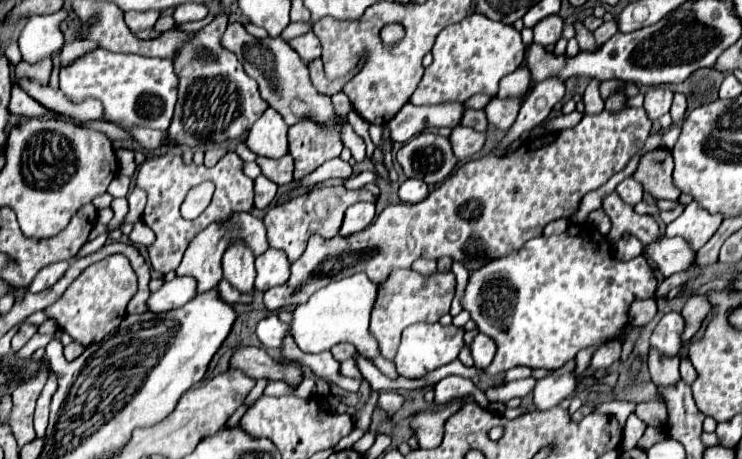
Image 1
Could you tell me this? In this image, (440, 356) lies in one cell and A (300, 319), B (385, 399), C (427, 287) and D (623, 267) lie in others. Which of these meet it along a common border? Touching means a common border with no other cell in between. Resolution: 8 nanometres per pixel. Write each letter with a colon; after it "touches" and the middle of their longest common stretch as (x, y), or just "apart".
A: touches (395, 368)
B: apart
C: touches (405, 328)
D: touches (427, 373)

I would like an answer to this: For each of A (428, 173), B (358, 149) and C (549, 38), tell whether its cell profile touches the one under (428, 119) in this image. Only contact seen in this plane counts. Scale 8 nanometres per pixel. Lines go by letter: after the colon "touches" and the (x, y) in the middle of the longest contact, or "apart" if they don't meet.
A: touches (412, 138)
B: apart
C: apart

